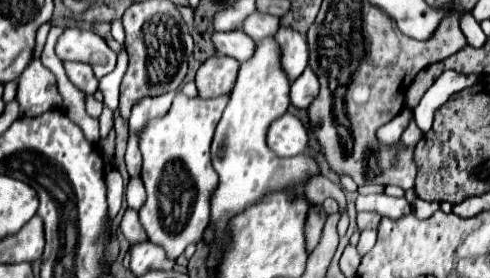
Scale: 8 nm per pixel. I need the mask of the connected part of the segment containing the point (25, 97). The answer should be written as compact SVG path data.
M32 59L30 65L22 71L22 75L18 79L16 99L20 103L20 115L40 115L42 111L62 109L62 95L56 89L56 79L54 79L52 71L42 65L40 59Z

